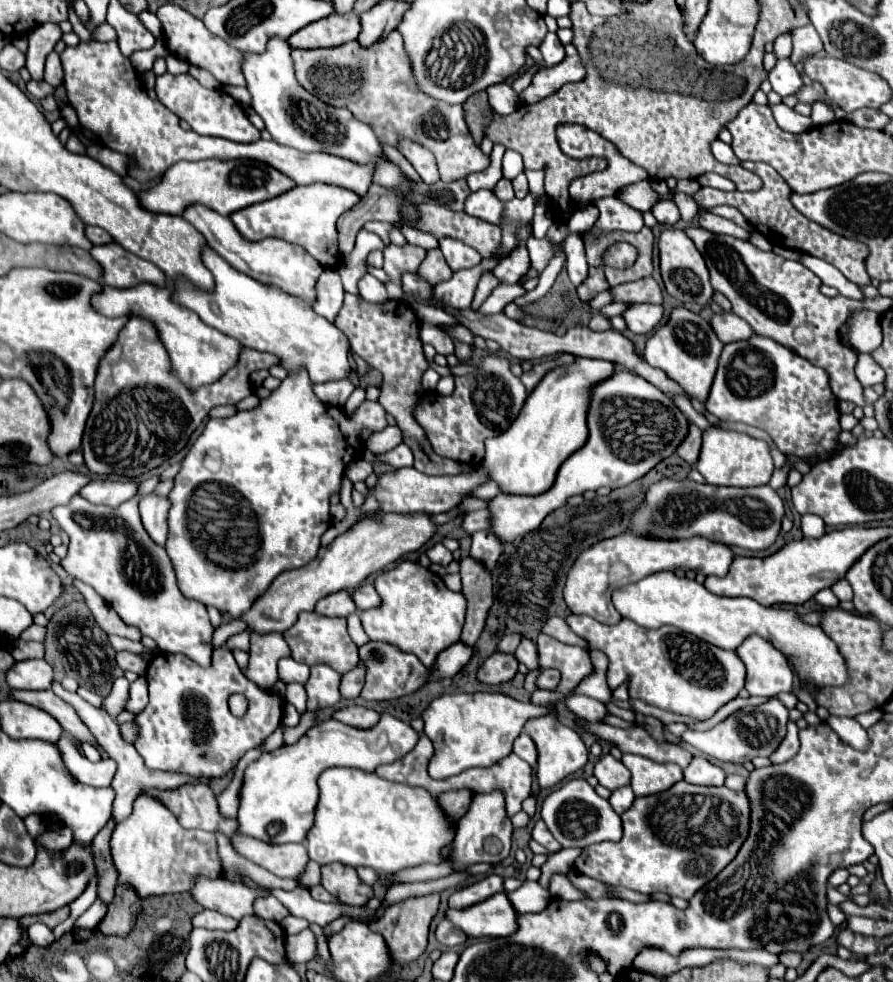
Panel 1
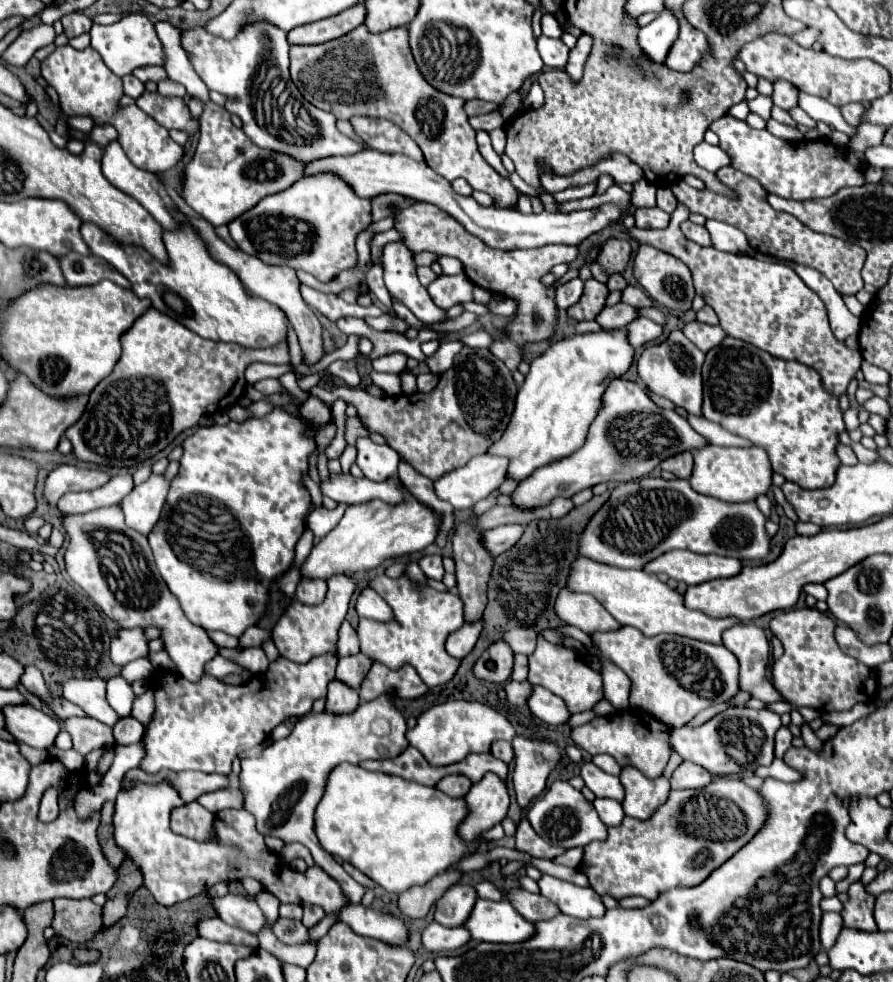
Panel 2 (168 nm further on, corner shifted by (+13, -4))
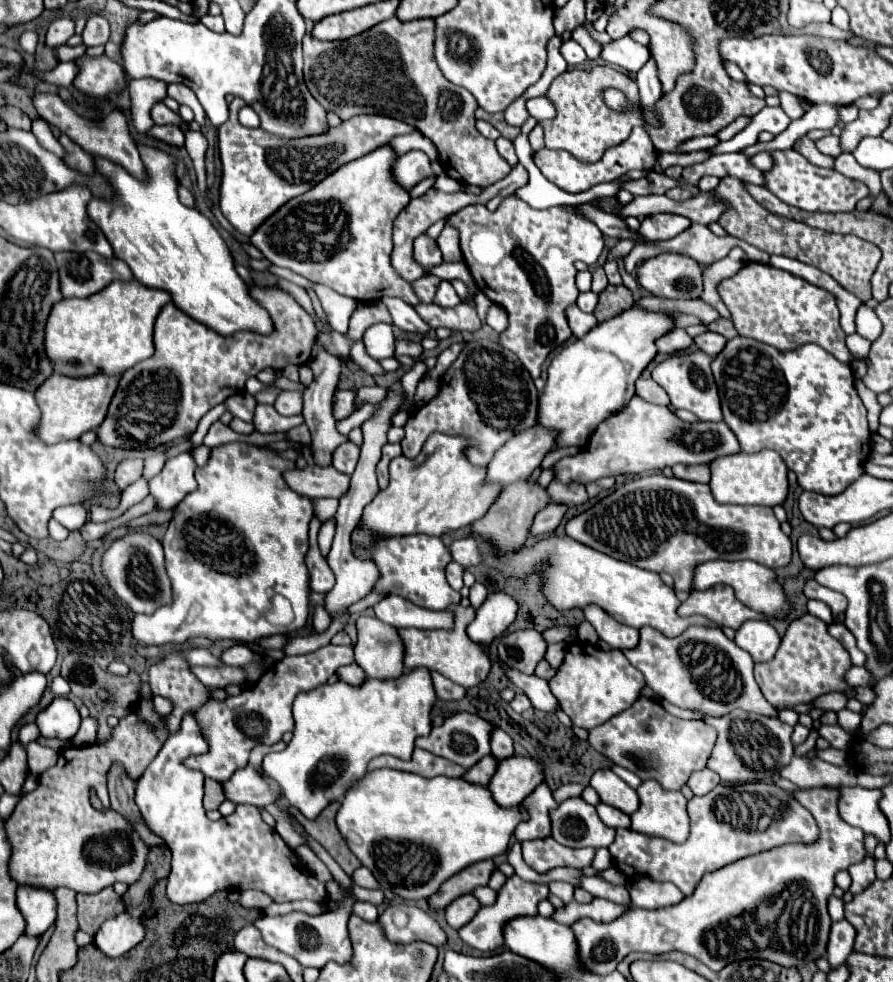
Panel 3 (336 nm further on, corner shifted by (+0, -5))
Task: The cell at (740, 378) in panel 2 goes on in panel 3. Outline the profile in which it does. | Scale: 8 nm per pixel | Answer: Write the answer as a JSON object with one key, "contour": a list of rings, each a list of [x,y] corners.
{"contour":[[[737,336],[737,338],[733,338],[733,340],[727,342],[727,346],[723,348],[723,352],[713,360],[711,368],[713,368],[713,376],[715,376],[715,382],[717,382],[717,388],[719,388],[719,398],[721,398],[721,408],[723,408],[723,420],[733,430],[733,434],[737,436],[743,452],[753,454],[753,452],[759,452],[763,448],[777,450],[781,454],[781,458],[785,460],[787,468],[797,474],[799,486],[803,490],[813,490],[817,494],[826,496],[835,496],[841,494],[841,492],[845,492],[847,486],[853,484],[863,474],[861,466],[869,458],[869,450],[867,450],[869,448],[869,426],[867,426],[867,410],[865,410],[865,406],[863,406],[857,390],[855,390],[855,378],[853,378],[851,366],[841,364],[829,352],[825,352],[823,348],[819,348],[817,344],[805,344],[805,346],[797,348],[797,350],[791,350],[791,352],[779,352],[773,346],[765,346],[763,342],[757,342],[753,338],[741,338],[741,336]]]}

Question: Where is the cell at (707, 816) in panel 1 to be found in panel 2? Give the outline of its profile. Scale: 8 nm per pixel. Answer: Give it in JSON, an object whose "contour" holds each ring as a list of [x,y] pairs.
{"contour":[[[716,777],[702,789],[670,791],[668,803],[664,803],[648,821],[624,817],[624,821],[618,827],[608,829],[606,841],[596,841],[584,847],[582,871],[588,875],[590,885],[596,893],[608,893],[614,899],[640,895],[646,897],[648,901],[654,901],[668,889],[692,887],[702,883],[714,869],[718,869],[736,851],[740,851],[760,831],[760,827],[764,827],[768,815],[770,807],[756,789],[748,787],[742,779]]]}

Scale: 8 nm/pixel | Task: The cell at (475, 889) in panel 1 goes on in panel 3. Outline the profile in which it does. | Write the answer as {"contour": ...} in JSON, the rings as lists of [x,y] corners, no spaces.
{"contour":[[[465,894],[465,896],[459,896],[457,900],[453,900],[447,908],[445,908],[445,918],[447,918],[447,924],[455,930],[459,930],[461,926],[469,924],[473,920],[473,916],[477,914],[477,910],[481,908],[479,900],[473,896],[473,894]]]}

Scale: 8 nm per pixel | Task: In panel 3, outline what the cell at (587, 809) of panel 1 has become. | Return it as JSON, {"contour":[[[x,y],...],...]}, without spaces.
{"contour":[[[575,796],[551,810],[551,838],[569,848],[607,848],[615,840],[615,828],[605,826],[595,806]]]}

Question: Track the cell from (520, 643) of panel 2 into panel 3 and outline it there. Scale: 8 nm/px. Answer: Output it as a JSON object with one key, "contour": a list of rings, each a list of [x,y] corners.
{"contour":[[[563,626],[563,628],[551,628],[551,630],[541,632],[541,636],[543,636],[543,640],[547,640],[547,644],[553,644],[553,642],[569,642],[569,638],[575,636],[575,634],[577,634],[575,628],[567,628],[567,626]]]}

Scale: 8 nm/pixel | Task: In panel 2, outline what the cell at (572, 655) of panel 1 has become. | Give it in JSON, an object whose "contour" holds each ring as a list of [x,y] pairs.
{"contour":[[[540,635],[538,637],[538,647],[528,657],[528,661],[530,661],[528,681],[536,683],[536,685],[542,685],[548,691],[552,691],[554,695],[558,695],[566,703],[566,707],[568,707],[568,711],[572,715],[588,711],[598,701],[604,699],[604,689],[602,689],[602,677],[600,677],[600,673],[594,671],[588,663],[584,663],[584,659],[576,651],[572,651],[568,647],[562,647],[562,645],[552,645],[552,643],[548,643]]]}

